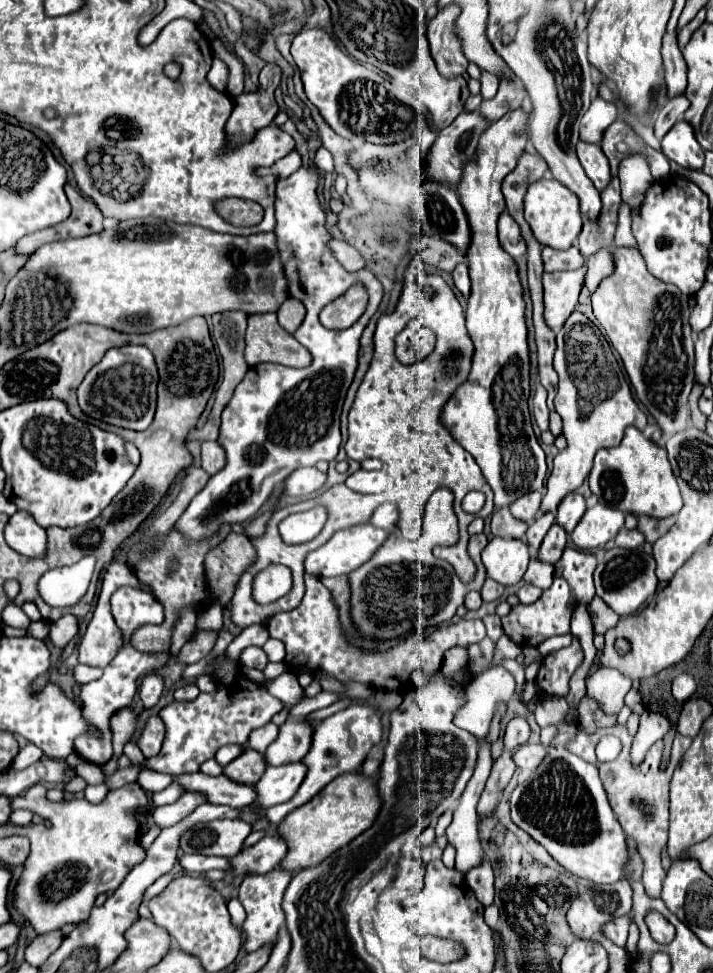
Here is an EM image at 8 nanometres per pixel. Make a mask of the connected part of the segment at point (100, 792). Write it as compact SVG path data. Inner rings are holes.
M88 785L84 790L84 795L91 803L99 803L99 801L103 801L103 797L107 797L107 791L109 789L105 785Z

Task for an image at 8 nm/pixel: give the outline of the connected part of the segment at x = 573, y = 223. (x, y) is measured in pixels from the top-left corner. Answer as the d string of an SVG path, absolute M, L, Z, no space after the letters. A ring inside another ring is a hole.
M547 177L533 181L525 193L523 203L525 203L525 219L539 243L553 247L553 249L569 249L577 243L581 225L583 225L579 199L565 185Z

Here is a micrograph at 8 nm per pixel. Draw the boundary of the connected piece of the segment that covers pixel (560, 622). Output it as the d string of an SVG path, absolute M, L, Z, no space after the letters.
M567 547L561 561L555 565L555 581L553 585L541 593L539 601L529 603L529 605L513 605L509 615L501 617L503 631L507 633L509 639L513 639L519 647L537 647L545 639L553 635L565 635L569 633L569 621L571 613L577 605L587 605L595 597L595 587L593 587L593 571L597 567L597 557L587 551L579 551L573 547Z

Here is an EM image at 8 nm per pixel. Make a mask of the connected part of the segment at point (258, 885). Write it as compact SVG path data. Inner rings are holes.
M273 869L265 875L249 875L243 879L239 887L239 901L247 911L247 921L243 923L243 953L251 953L255 949L261 949L263 945L275 947L279 941L279 929L285 925L285 913L281 907L283 891L291 881L291 873L283 869Z

